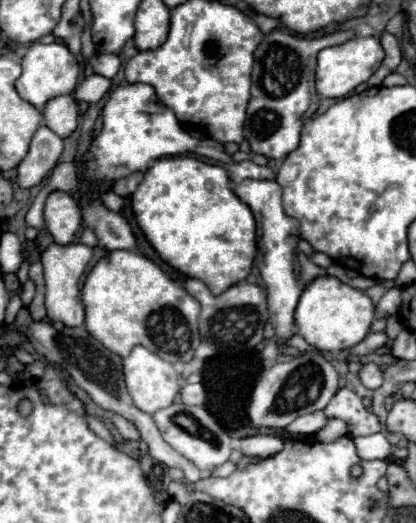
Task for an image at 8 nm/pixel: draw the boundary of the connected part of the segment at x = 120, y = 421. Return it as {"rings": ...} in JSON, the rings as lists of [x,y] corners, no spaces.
{"rings":[[[113,414],[113,424],[115,424],[115,428],[119,430],[119,434],[121,434],[123,440],[139,440],[139,432],[137,432],[137,428],[135,428],[133,422],[125,420],[125,418],[119,416],[119,414]]]}

